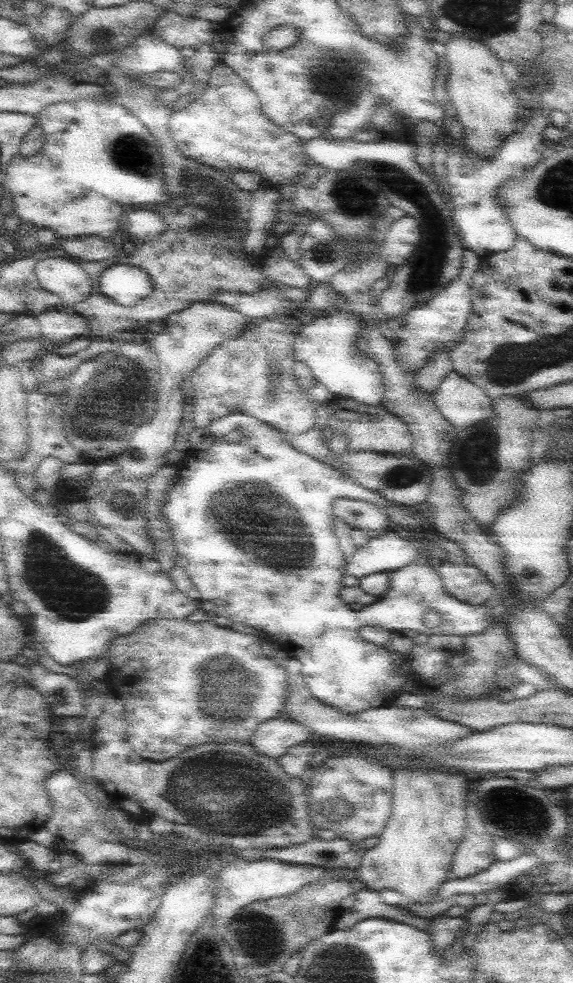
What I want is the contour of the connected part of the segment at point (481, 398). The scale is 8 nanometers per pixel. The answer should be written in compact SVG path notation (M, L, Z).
M454 369L438 385L433 399L458 431L493 417L493 401L485 390Z

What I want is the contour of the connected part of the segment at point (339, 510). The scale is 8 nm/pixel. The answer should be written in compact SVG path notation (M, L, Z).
M338 498L334 502L333 514L335 518L342 518L353 530L359 528L384 533L390 524L386 510L364 500Z

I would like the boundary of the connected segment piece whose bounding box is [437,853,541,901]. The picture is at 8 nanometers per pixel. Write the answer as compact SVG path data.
M524 853L518 858L504 862L496 861L476 876L454 880L446 879L445 883L438 889L437 900L450 898L454 901L459 894L476 896L477 894L489 893L490 890L499 886L507 886L521 874L531 872L539 864L541 864L539 857L532 853Z

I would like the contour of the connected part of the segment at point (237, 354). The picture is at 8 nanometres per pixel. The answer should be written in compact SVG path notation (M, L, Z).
M275 317L260 324L248 323L237 338L231 338L211 350L209 357L203 360L189 377L193 384L192 404L195 428L207 428L217 417L242 411L271 424L286 435L299 436L308 432L315 425L318 406L308 390L304 391L298 387L298 381L294 377L296 335L295 327L288 326Z

